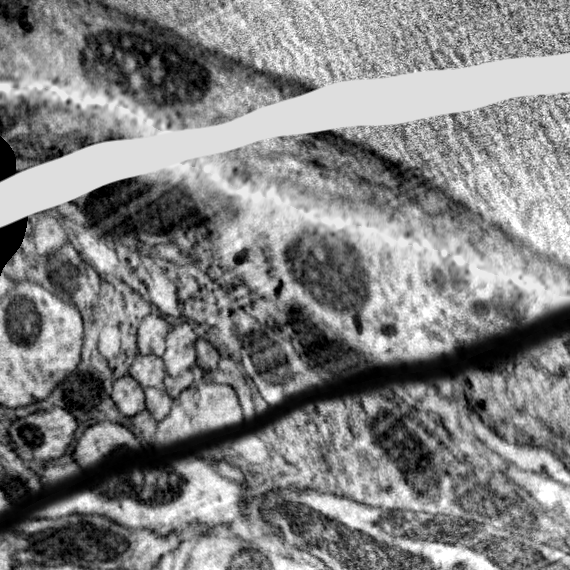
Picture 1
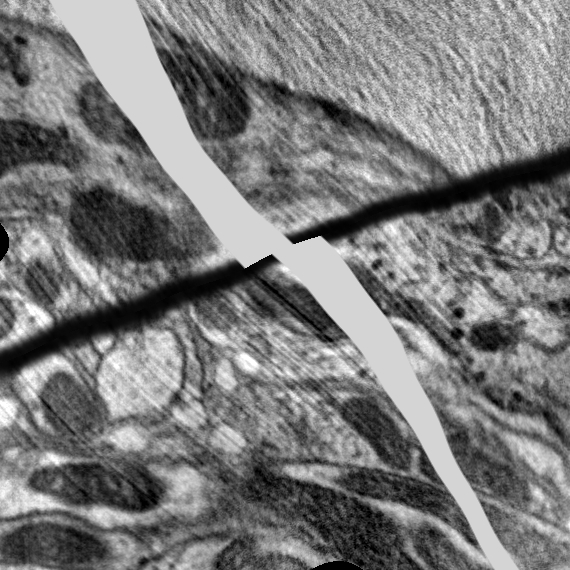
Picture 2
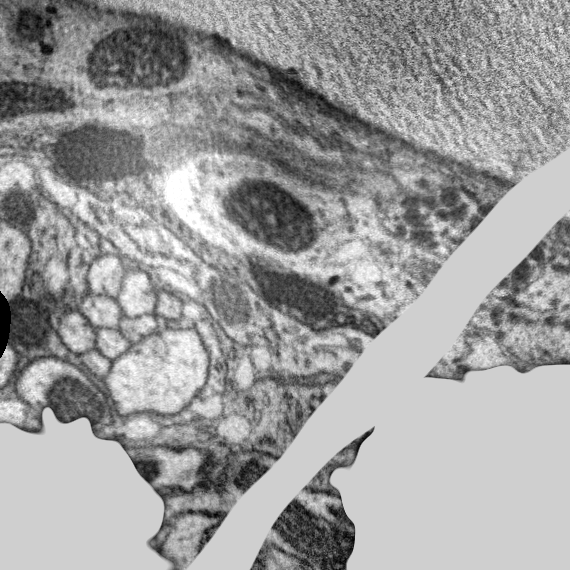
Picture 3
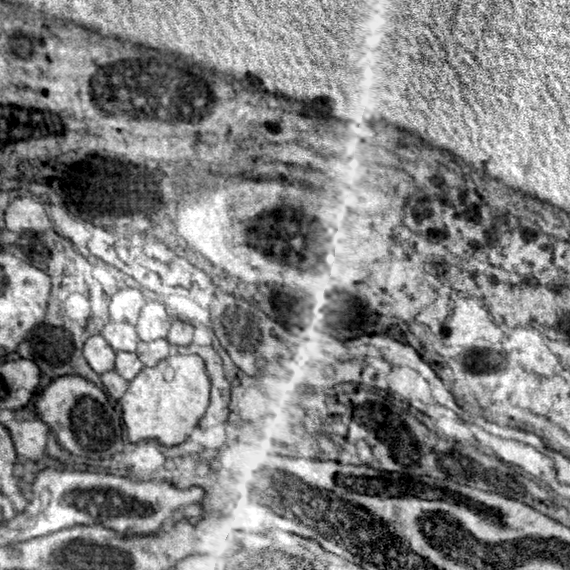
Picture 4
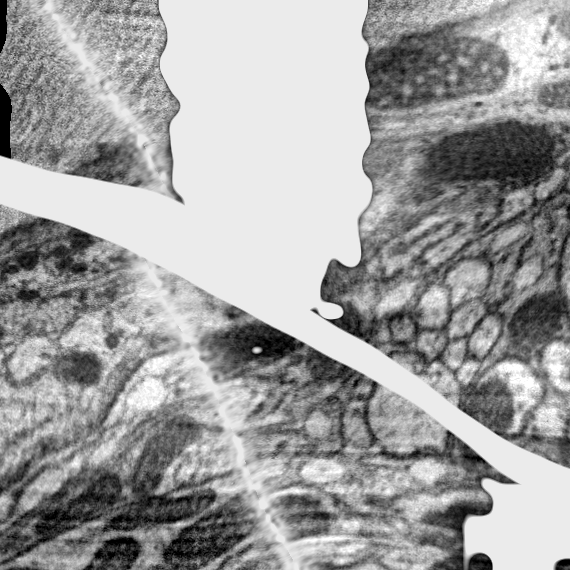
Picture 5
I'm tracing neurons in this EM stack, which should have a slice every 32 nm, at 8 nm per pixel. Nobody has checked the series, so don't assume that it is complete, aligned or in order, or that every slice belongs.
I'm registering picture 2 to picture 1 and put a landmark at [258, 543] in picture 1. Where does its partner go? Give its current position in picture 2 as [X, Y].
[248, 530]

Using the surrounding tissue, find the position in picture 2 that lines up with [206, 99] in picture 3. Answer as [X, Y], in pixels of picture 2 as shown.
[269, 152]

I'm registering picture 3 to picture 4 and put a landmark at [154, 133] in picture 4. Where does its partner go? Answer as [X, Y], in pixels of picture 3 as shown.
[137, 99]

